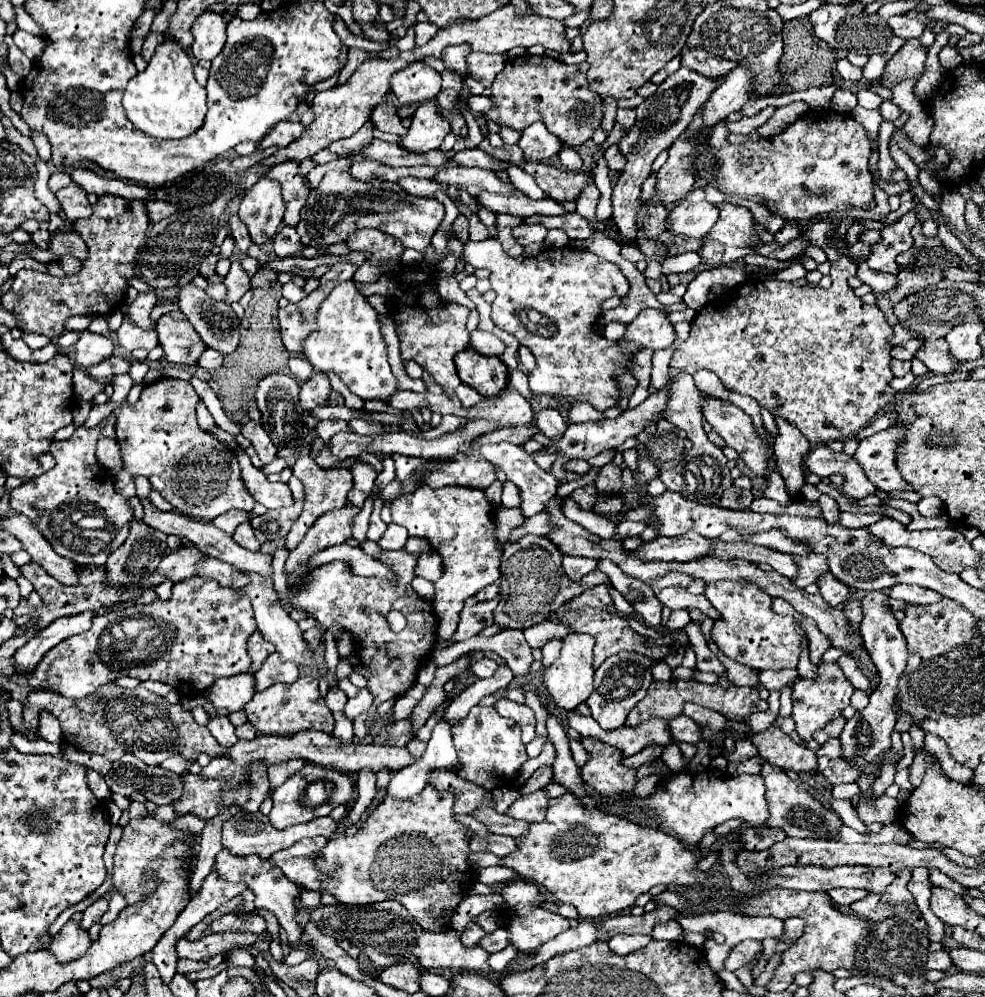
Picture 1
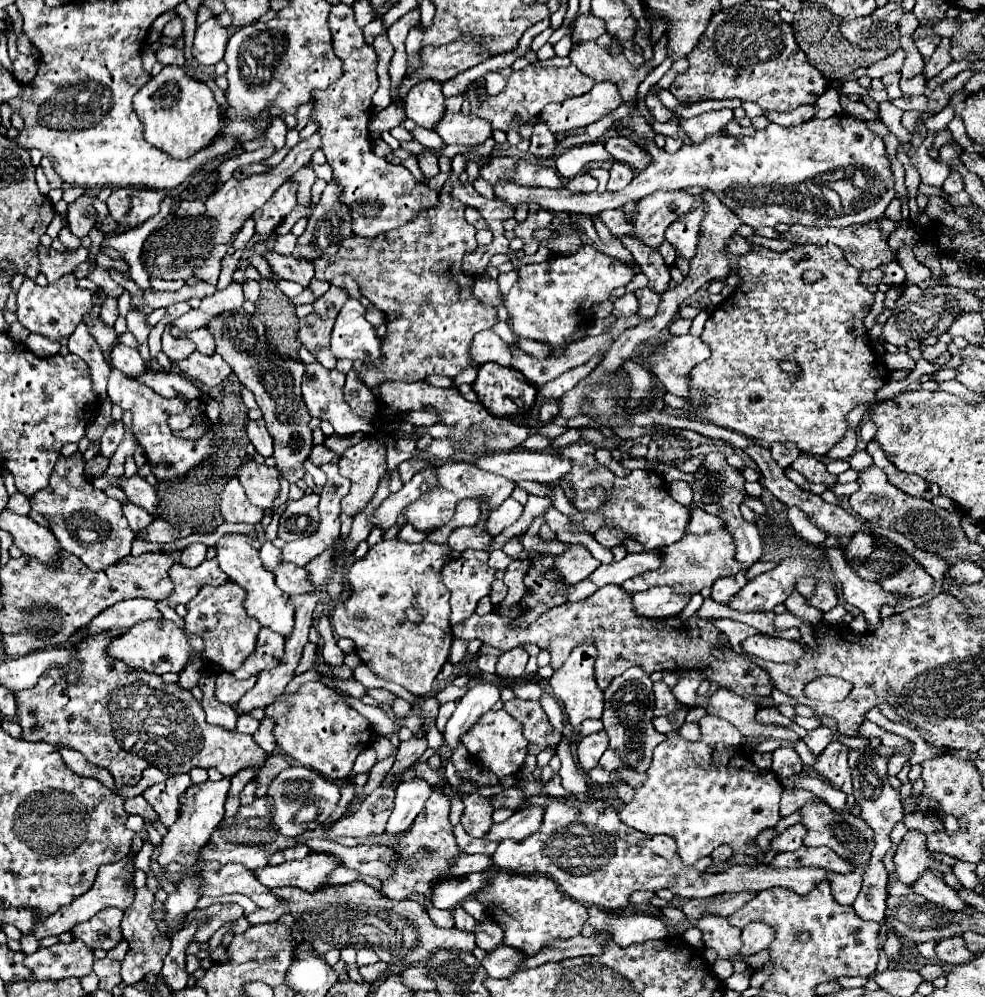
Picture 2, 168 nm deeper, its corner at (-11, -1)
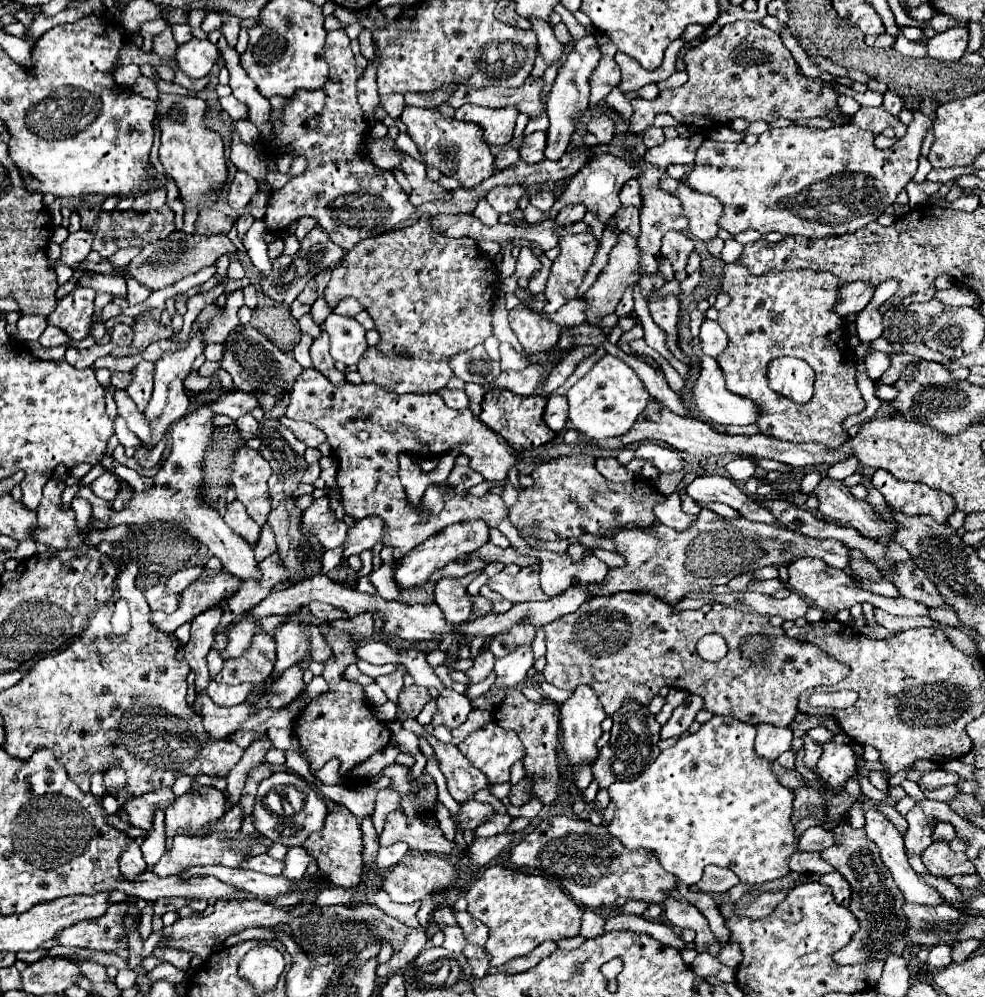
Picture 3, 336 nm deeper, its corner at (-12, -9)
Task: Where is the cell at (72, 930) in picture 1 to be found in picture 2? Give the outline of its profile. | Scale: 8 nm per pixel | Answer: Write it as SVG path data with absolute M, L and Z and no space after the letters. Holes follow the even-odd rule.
M73 940L69 944L59 942L51 948L39 948L37 952L27 954L25 966L35 980L63 980L91 974L93 960L93 950L79 940Z

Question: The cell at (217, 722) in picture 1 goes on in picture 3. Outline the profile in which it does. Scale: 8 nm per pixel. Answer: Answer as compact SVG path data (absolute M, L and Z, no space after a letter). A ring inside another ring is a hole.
M213 607L199 614L191 621L190 642L184 646L186 662L190 664L192 672L196 674L196 692L202 696L206 684L210 682L206 656L214 644L214 632L220 623L221 608Z

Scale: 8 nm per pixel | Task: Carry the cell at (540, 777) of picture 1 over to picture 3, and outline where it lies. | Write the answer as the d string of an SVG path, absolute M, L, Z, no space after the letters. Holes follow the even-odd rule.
M466 802L460 808L460 816L454 820L460 820L462 830L476 830L480 824L484 824L484 820L490 818L490 814L494 814L494 806L488 802Z

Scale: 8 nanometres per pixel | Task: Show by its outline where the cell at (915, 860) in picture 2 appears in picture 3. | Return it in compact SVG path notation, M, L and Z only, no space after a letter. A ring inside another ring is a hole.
M914 806L908 814L908 832L904 836L906 842L906 854L922 854L932 844L932 826L938 822L936 818L928 818L922 814L918 806Z

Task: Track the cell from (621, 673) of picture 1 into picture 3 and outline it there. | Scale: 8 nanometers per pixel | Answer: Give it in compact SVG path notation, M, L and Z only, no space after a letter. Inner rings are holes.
M628 698L628 702L624 702L616 714L612 714L612 722L614 726L610 730L610 742L600 750L600 756L592 768L600 788L608 788L616 780L628 782L632 778L638 778L660 754L658 742L650 742L660 740L660 724L650 714L648 706L640 706L640 702L632 702L632 698Z

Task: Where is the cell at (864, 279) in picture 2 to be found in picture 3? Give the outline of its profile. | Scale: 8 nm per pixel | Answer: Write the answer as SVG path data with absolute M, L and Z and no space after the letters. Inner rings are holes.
M856 280L856 282L844 284L842 290L840 290L840 304L836 306L836 312L840 316L858 314L870 302L872 294L874 294L874 288L872 288L870 282Z

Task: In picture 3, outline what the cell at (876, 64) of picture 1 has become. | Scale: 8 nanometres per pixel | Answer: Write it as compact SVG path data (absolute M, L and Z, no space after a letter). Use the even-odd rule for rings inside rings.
M886 90L886 94L884 94L884 104L882 104L892 116L898 116L900 114L900 110L902 110L902 98L898 98L898 94L894 92L894 90Z

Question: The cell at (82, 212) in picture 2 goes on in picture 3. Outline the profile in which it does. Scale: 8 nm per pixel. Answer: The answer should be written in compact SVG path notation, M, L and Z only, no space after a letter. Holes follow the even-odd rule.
M80 228L78 232L70 232L68 238L60 244L62 246L62 254L60 260L68 266L86 260L86 256L92 250L92 232Z

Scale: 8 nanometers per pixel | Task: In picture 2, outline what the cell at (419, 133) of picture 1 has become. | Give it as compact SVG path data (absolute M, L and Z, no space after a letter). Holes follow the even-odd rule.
M463 96L445 100L447 112L437 126L437 134L445 140L445 144L463 144L463 146L483 144L493 134L491 122L471 114L469 116L463 114L461 104L463 104Z

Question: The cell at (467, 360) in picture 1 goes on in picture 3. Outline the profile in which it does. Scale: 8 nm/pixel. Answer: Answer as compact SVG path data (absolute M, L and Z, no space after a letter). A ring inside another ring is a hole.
M488 390L484 394L482 412L478 418L490 430L496 430L496 434L506 438L506 442L510 442L516 450L534 448L554 438L554 432L548 430L548 426L542 420L544 406L546 406L546 400L542 396L518 396L518 394L512 394L510 390Z

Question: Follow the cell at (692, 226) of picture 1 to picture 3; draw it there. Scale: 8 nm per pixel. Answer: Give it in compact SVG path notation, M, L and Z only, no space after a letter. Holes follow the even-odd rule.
M672 230L672 232L664 234L664 238L662 238L662 250L660 250L660 254L672 262L674 272L682 272L686 268L688 256L690 256L692 250L694 250L692 238L686 236L686 234L682 234L682 232Z

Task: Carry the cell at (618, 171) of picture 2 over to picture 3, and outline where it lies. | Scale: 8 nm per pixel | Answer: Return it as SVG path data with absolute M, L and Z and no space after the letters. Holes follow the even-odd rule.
M632 180L632 182L626 182L626 184L624 184L624 190L620 190L620 202L622 202L624 206L636 206L636 208L642 206L638 180Z

